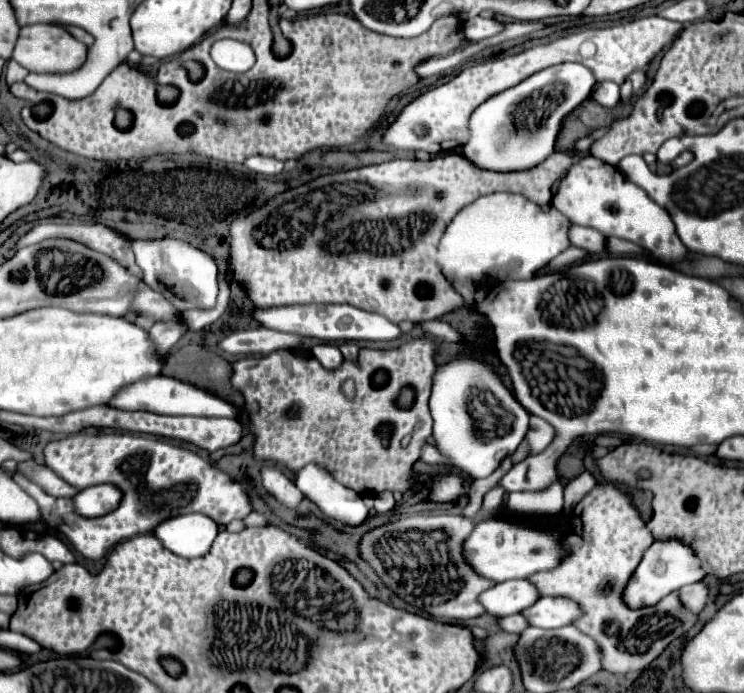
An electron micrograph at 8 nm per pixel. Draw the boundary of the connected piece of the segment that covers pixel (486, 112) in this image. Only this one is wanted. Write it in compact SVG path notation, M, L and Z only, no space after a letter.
M561 63L537 71L519 85L481 103L469 117L469 139L461 155L475 167L489 171L525 171L555 153L555 139L563 119L593 91L597 79L579 63Z

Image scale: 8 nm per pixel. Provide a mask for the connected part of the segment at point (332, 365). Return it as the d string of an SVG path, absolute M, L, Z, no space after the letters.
M323 343L323 345L315 345L311 349L311 353L317 357L317 361L325 367L325 369L337 369L343 363L343 355L335 345Z

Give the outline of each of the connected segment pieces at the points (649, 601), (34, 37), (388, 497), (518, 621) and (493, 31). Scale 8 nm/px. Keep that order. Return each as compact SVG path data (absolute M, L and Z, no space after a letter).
M655 541L643 555L643 561L628 581L623 592L623 600L631 609L651 607L659 603L665 595L677 591L683 585L697 583L703 577L705 573L701 569L701 561L687 545L683 545L681 541Z
M29 25L23 27L13 51L13 59L33 73L67 73L83 65L87 57L87 47L69 35L59 25Z
M385 491L385 493L377 493L375 495L375 509L379 513L385 513L385 511L391 511L395 505L395 499L393 499L393 493Z
M513 615L513 617L497 619L497 625L499 625L499 629L503 629L503 631L507 631L507 633L521 633L521 631L527 627L523 615Z
M473 17L463 23L463 33L467 41L481 41L485 37L497 35L503 29L503 25L495 19L485 19L485 17Z

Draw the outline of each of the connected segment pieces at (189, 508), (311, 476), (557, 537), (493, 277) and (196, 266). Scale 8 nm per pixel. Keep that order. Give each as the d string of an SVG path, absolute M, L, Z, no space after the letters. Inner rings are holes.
M111 433L111 435L69 435L59 441L51 441L45 447L45 465L53 469L63 481L73 487L91 487L111 483L121 489L123 499L113 513L103 517L85 519L73 515L71 499L57 499L45 495L41 487L15 475L15 481L41 505L49 527L69 537L71 545L87 559L103 559L117 543L131 539L141 533L153 531L159 523L171 519L175 513L203 513L217 525L227 525L233 519L243 519L251 513L249 499L239 483L231 481L229 475L215 469L211 463L201 459L189 449L175 447L171 443L141 437L133 433Z
M309 463L295 477L299 491L311 499L323 515L345 525L361 525L369 515L363 498L349 487L337 483L325 469Z
M491 517L479 523L463 541L463 557L477 575L499 583L509 579L527 579L537 571L555 567L557 561L565 557L565 547L561 547L561 533L557 531L517 525L499 517Z
M515 193L481 195L465 205L447 225L439 243L437 263L445 279L465 299L467 309L479 311L491 285L511 279L531 279L541 267L565 251L571 245L567 239L569 225L569 219L553 205L541 207Z
M131 239L137 265L143 269L145 283L161 291L173 305L183 309L211 309L217 299L217 263L205 251L179 239ZM207 287L207 289L203 289Z

